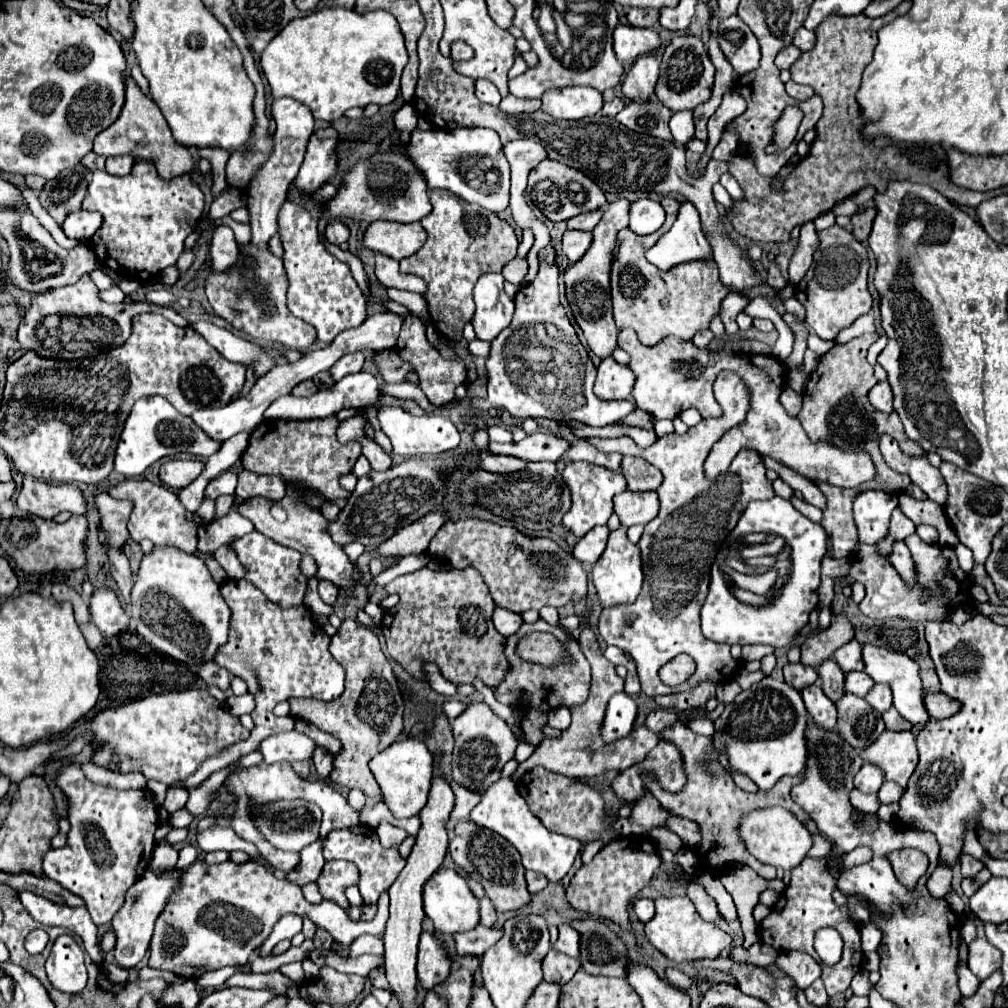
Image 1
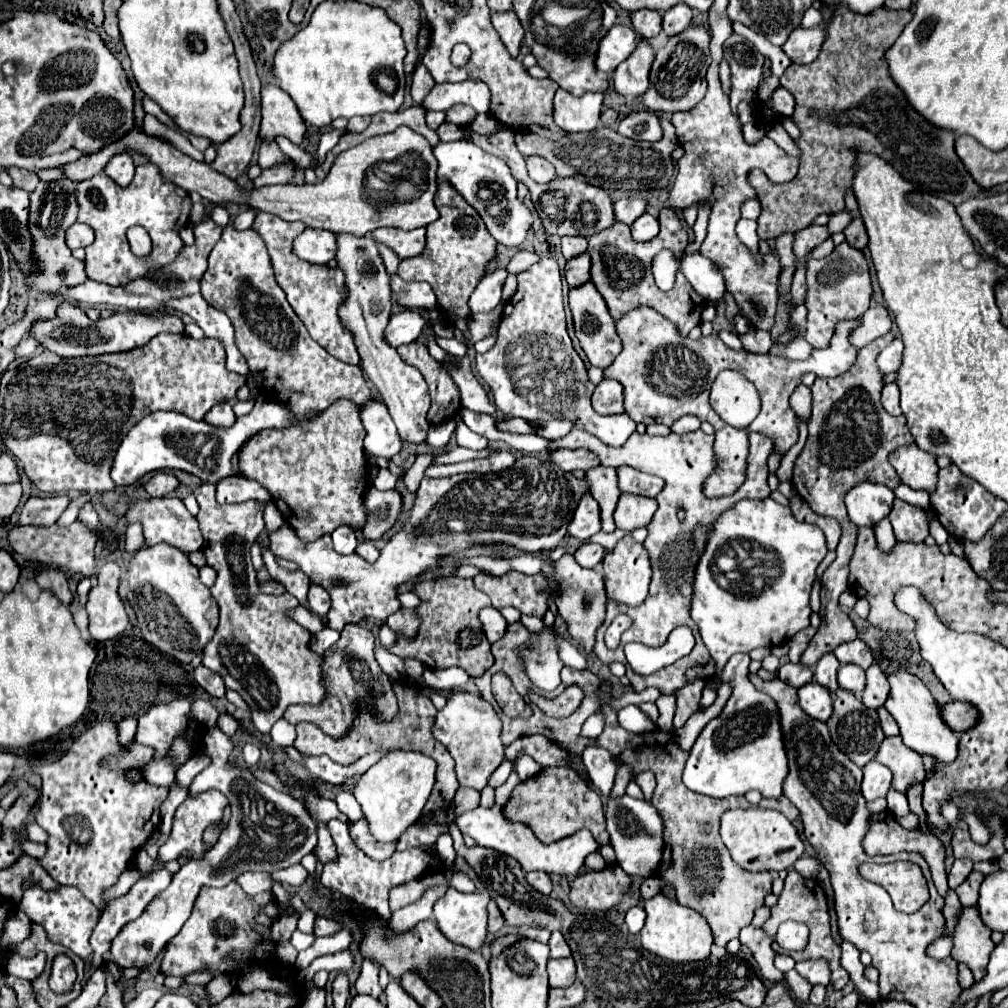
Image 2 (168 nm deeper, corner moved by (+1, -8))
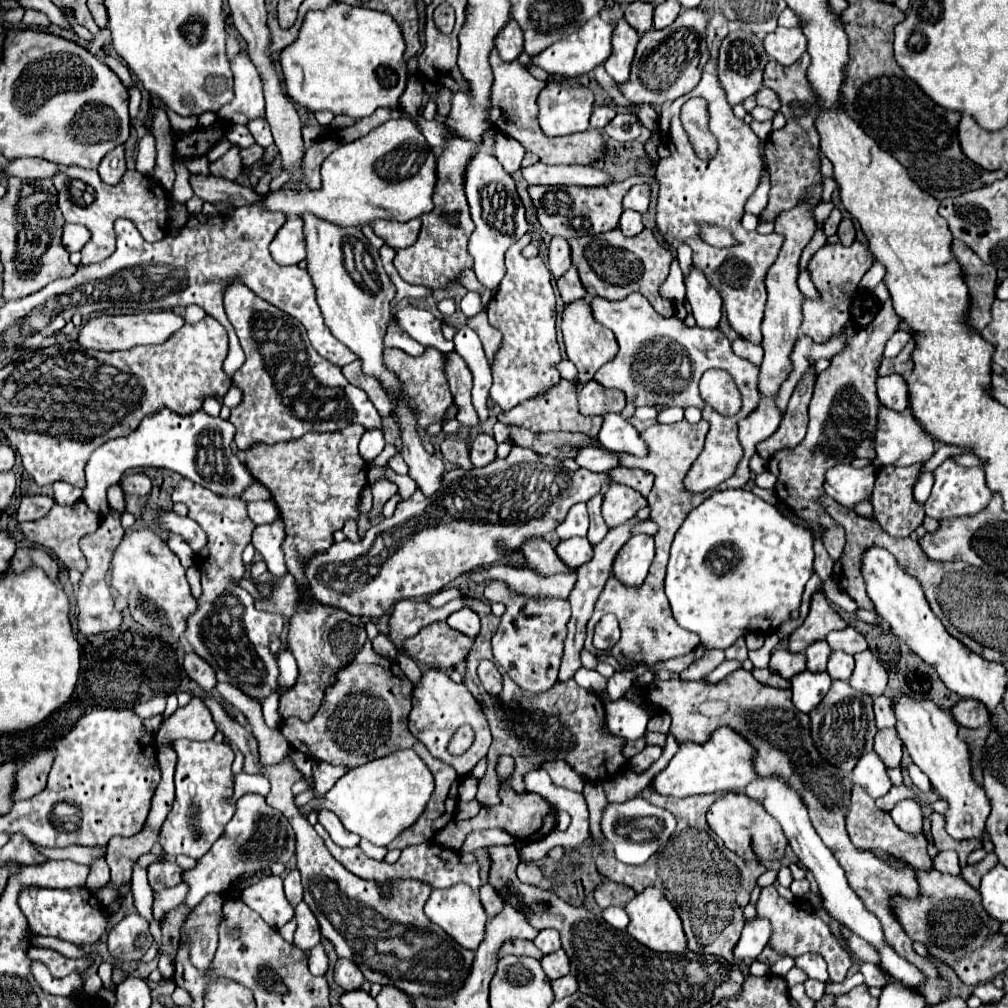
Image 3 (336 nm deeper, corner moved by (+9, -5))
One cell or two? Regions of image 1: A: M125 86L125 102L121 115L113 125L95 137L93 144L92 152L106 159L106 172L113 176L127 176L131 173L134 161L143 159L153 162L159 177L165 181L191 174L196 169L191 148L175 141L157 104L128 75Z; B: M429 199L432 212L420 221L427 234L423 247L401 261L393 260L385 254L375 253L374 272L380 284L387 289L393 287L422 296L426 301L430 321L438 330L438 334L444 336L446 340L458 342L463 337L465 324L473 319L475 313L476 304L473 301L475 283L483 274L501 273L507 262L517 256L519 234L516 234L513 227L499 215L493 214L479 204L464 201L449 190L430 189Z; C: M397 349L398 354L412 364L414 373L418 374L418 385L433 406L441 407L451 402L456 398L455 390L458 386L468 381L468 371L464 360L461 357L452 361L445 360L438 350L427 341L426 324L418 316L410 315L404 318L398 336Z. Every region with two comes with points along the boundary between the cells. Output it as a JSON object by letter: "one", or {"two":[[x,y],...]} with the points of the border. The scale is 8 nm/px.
{"A":{"two":[[106,159],[111,155],[124,153],[129,153],[135,159]]},"B":{"two":[[400,261],[399,268],[403,272],[416,274],[426,284],[424,298]]},"C":"one"}

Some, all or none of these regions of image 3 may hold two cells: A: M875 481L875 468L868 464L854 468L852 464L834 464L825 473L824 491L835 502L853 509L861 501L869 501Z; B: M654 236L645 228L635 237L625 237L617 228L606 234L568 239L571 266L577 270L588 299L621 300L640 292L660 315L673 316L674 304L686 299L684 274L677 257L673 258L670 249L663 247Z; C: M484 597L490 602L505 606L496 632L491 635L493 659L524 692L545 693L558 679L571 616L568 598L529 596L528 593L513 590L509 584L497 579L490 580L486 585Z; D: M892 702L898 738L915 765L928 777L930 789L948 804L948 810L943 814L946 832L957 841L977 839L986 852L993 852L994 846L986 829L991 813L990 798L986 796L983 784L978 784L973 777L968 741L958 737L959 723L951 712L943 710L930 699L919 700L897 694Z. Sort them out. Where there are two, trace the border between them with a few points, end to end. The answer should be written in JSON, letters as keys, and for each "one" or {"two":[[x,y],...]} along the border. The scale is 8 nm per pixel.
{"A":"one","B":{"two":[[673,258],[669,263],[668,273],[657,291],[673,304]]},"C":"one","D":"one"}

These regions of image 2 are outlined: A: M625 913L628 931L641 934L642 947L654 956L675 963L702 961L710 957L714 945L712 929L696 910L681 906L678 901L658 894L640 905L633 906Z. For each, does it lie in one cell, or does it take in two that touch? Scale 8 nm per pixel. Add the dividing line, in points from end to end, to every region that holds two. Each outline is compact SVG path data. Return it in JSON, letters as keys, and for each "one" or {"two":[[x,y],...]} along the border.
{"A":{"two":[[642,904],[646,914],[639,933]]}}

